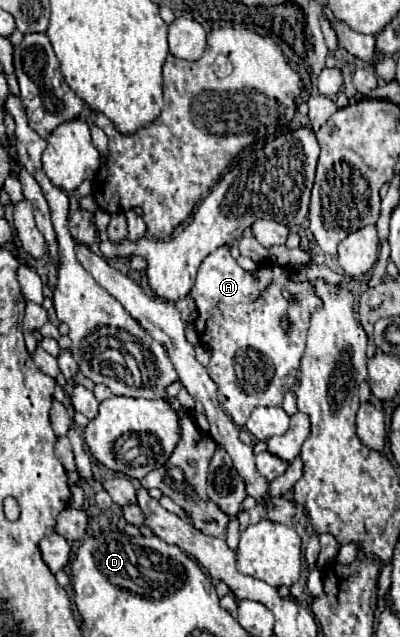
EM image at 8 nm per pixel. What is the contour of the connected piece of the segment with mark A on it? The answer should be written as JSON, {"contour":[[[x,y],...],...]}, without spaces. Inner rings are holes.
{"contour":[[[220,246],[204,258],[190,292],[198,308],[196,330],[200,334],[200,342],[212,354],[210,364],[206,366],[208,376],[218,386],[222,410],[238,428],[246,424],[256,406],[280,406],[286,390],[296,384],[308,320],[312,312],[322,306],[322,300],[314,294],[310,280],[294,282],[286,266],[272,262],[264,264],[268,266],[248,272],[236,264],[228,246]],[[286,286],[296,296],[296,302],[282,296]],[[284,320],[290,324],[288,328],[282,326]]]}

